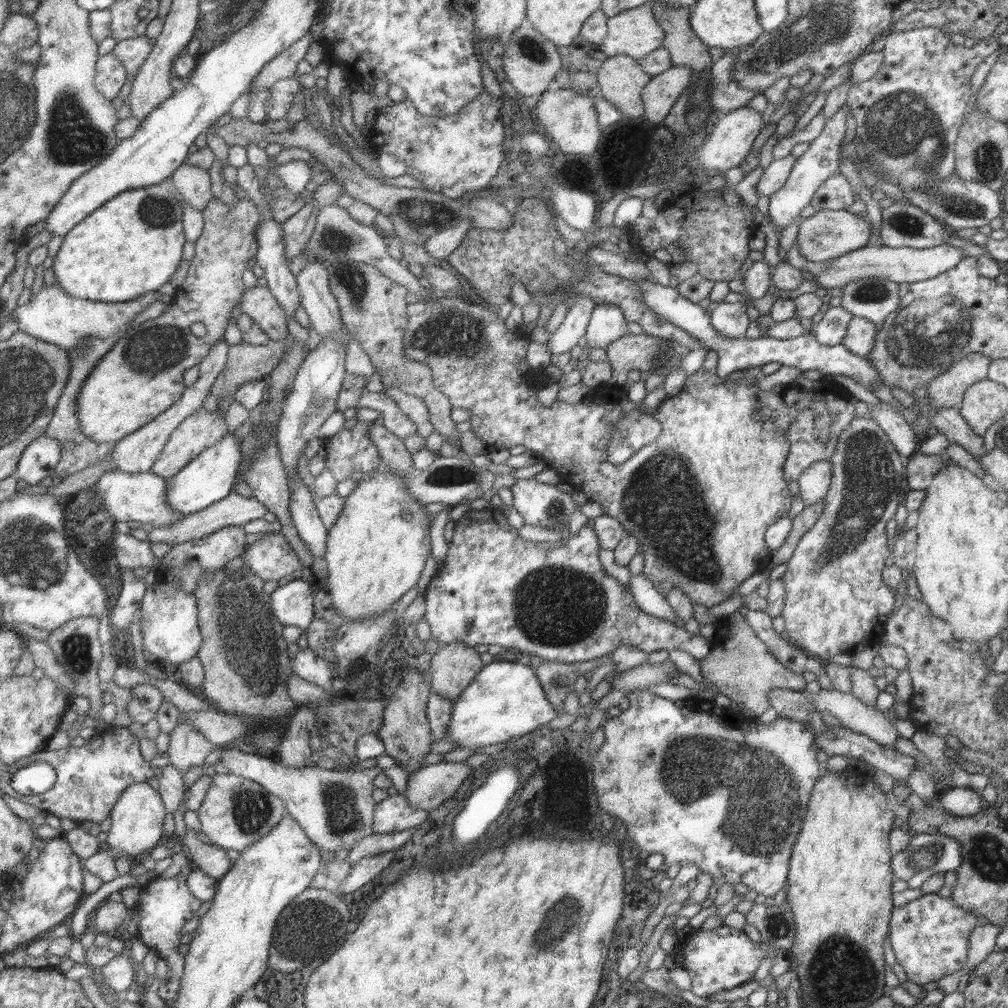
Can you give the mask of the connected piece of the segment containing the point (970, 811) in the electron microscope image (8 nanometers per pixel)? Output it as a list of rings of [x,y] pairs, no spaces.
[[[967,787],[946,788],[937,797],[939,806],[953,816],[971,816],[986,804],[978,791]]]

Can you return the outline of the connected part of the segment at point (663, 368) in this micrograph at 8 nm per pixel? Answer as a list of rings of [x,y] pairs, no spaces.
[[[629,332],[618,337],[615,342],[609,344],[605,349],[608,363],[611,365],[612,371],[610,378],[607,380],[607,385],[622,385],[627,384],[625,375],[629,370],[638,370],[642,375],[661,374],[667,376],[671,370],[680,368],[681,358],[690,351],[675,342],[663,340],[655,336],[649,336],[647,333],[631,334]]]

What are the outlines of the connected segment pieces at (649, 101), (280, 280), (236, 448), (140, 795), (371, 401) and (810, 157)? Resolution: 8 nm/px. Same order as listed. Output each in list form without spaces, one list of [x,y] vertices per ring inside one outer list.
[[[672,64],[667,70],[652,76],[641,93],[643,119],[653,123],[661,122],[681,92],[690,84],[690,74],[687,65]]]
[[[273,219],[261,221],[257,226],[257,245],[256,263],[263,271],[266,287],[289,318],[300,304],[300,291],[296,277],[293,277],[284,259],[286,249],[281,225]]]
[[[229,433],[221,442],[207,448],[205,452],[187,464],[177,476],[173,476],[169,480],[168,504],[175,508],[178,514],[189,515],[205,510],[212,504],[223,500],[233,493],[233,486],[240,475],[243,457],[244,454],[238,438],[234,433]]]
[[[138,782],[131,786],[121,795],[113,813],[111,813],[112,827],[108,835],[106,844],[110,848],[116,848],[119,856],[125,855],[129,858],[135,858],[139,854],[145,854],[147,850],[153,850],[155,846],[162,844],[166,837],[165,832],[165,814],[168,813],[162,794],[159,789],[155,790],[147,782]]]
[[[364,389],[358,400],[358,406],[370,408],[381,416],[382,425],[397,438],[403,439],[416,435],[416,426],[404,412],[384,393],[370,392]]]
[[[845,104],[824,120],[824,126],[819,135],[810,142],[807,150],[793,161],[793,166],[785,179],[785,183],[783,183],[783,187],[769,197],[767,218],[770,225],[773,225],[775,229],[783,230],[787,225],[793,223],[797,217],[800,217],[800,211],[809,205],[821,182],[831,175],[838,174],[838,167],[841,163],[838,152],[845,134],[845,114],[847,114],[847,110],[848,105]]]

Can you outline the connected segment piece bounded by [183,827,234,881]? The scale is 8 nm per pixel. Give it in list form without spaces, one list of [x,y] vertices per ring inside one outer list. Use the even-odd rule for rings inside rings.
[[[186,828],[184,849],[189,853],[192,862],[220,881],[232,869],[234,861],[227,856],[226,848],[221,848],[213,842],[203,843],[197,834],[193,828]]]

